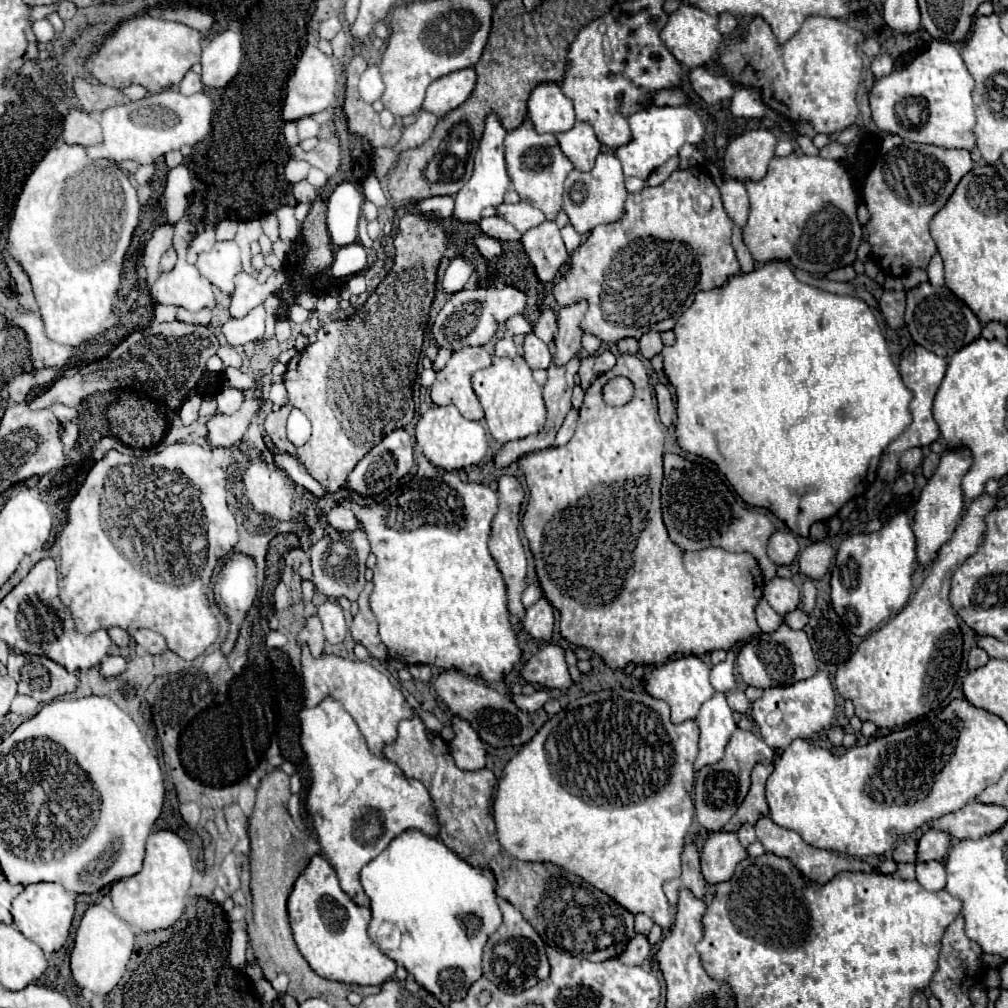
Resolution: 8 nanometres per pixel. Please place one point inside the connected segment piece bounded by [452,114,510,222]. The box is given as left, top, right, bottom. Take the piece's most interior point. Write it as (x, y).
(489, 180)

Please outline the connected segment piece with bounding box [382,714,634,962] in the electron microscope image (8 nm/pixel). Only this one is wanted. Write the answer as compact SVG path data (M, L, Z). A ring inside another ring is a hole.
M418 714L400 720L398 738L392 744L386 744L382 752L388 760L394 760L408 778L420 780L430 792L440 824L440 840L460 856L466 856L466 860L474 860L474 864L490 864L490 868L498 872L498 896L514 904L548 946L562 948L572 956L592 962L602 962L622 952L624 942L634 936L634 916L626 908L556 864L522 862L500 846L490 814L496 778L488 768L478 772L460 770L450 756L448 742L442 740L442 736L428 732Z

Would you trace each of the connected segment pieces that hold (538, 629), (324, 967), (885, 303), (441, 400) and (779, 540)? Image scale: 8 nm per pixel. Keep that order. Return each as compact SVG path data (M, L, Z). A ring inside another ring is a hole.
M542 596L536 604L526 608L524 616L524 628L532 638L540 640L550 640L552 638L552 628L554 628L554 610L552 604Z
M312 856L288 896L288 918L300 954L310 968L328 980L360 986L380 986L392 980L396 962L384 956L368 938L370 908L358 906L340 888L334 868L322 856Z
M884 290L884 294L880 296L880 310L890 328L894 328L894 330L904 328L904 306L906 306L904 292Z
M470 346L470 348L462 348L462 350L458 350L458 352L454 352L452 358L448 360L448 364L444 366L444 370L438 372L436 382L434 382L432 388L430 388L430 398L432 398L432 402L434 402L436 406L454 404L464 418L468 418L468 420L482 420L482 418L484 418L484 410L482 410L482 406L480 406L480 402L478 402L474 390L472 390L470 378L472 378L472 374L474 374L476 370L486 368L486 366L490 366L490 364L492 364L492 356L488 354L488 348L486 348L486 346L476 346L476 348Z
M774 532L768 540L768 556L774 564L790 564L798 554L798 542L794 532Z

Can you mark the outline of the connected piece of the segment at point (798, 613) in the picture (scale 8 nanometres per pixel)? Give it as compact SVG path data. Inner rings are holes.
M798 608L786 616L786 624L790 624L790 628L804 628L808 624L808 614Z

